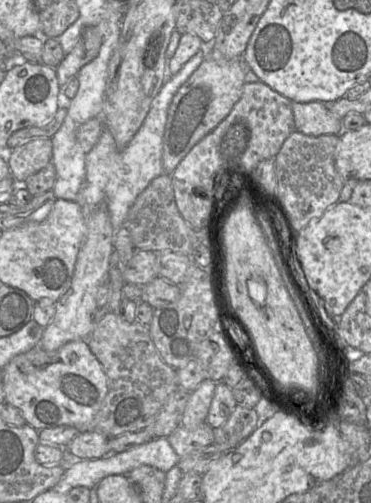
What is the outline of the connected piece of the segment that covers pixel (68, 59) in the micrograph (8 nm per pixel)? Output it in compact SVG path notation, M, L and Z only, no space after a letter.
M97 26L85 27L74 48L65 55L56 68L59 87L65 91L65 86L79 70L91 62L99 53L102 44L102 34Z

